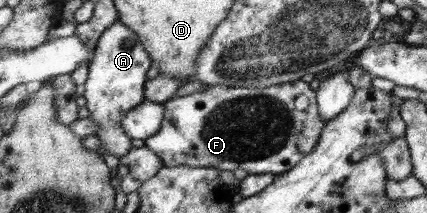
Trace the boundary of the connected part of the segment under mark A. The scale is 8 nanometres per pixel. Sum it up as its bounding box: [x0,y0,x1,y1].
[84,21,154,158]

